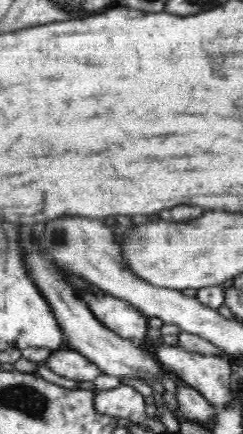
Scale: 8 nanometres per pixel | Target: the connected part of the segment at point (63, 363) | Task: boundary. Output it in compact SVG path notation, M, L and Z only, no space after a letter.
M72 347L66 350L54 350L43 362L56 375L77 382L94 381L98 375L103 374L101 368L93 360L89 360Z

